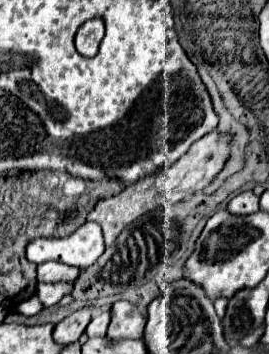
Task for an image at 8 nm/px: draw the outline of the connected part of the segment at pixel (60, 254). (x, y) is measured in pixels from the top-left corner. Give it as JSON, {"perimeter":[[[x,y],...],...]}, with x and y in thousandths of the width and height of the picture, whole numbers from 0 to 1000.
{"perimeter":[[[323,624],[242,675],[123,675],[100,692],[100,732],[130,749],[219,737],[286,760],[331,754],[383,715],[383,664],[361,630]]]}

